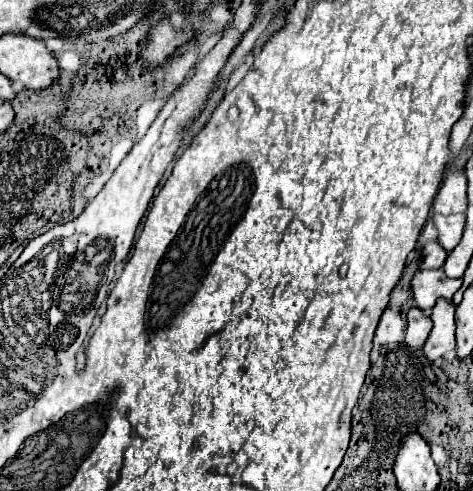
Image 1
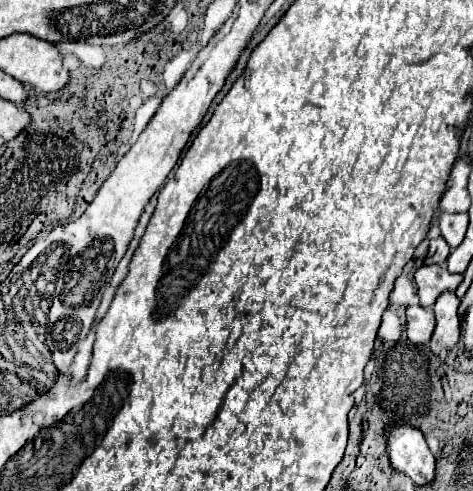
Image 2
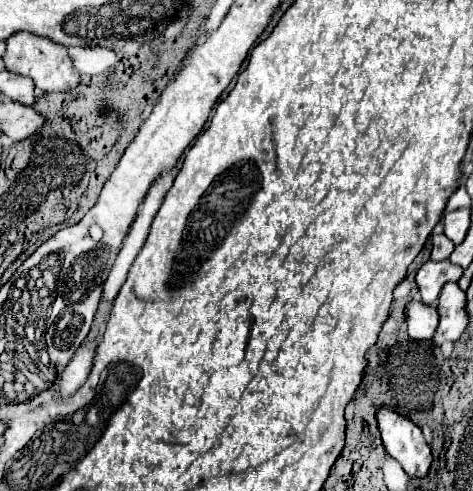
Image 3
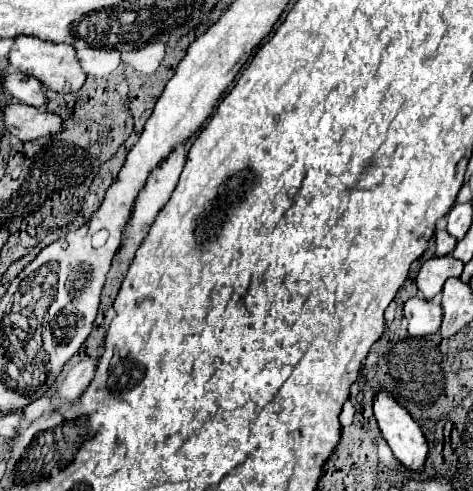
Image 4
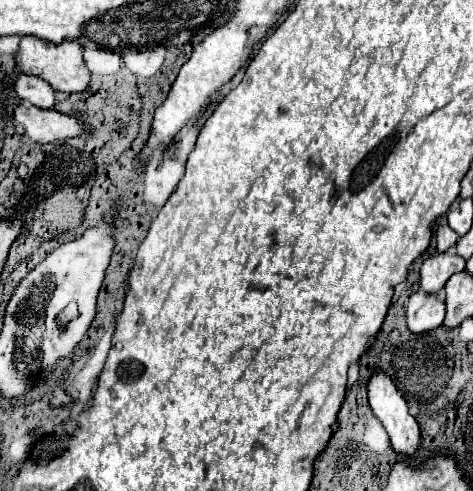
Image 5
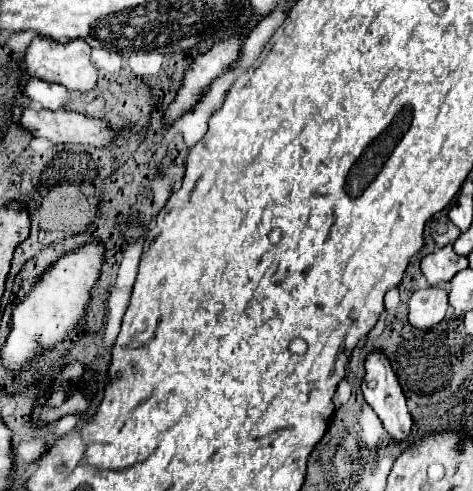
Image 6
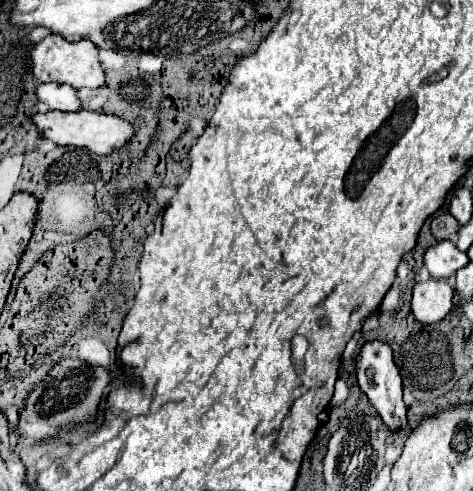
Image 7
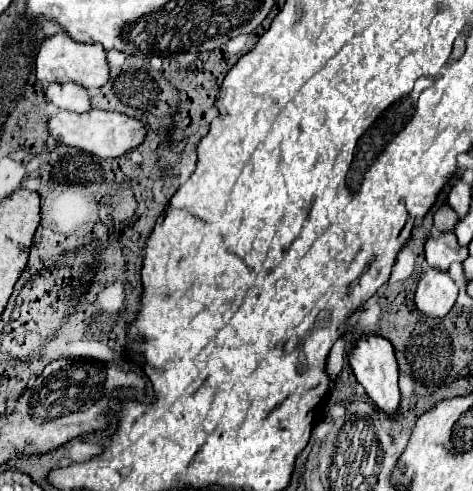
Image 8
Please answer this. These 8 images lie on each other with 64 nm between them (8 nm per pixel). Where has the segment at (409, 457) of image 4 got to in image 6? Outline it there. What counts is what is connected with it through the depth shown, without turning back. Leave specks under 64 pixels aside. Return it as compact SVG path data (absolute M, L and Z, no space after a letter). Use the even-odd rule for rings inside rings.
M374 352L366 358L366 376L362 382L362 392L366 402L372 406L372 410L378 414L378 418L382 420L386 432L396 440L396 442L404 442L410 438L412 428L414 428L414 420L406 408L406 396L398 384L396 374L390 368L388 358L382 352Z

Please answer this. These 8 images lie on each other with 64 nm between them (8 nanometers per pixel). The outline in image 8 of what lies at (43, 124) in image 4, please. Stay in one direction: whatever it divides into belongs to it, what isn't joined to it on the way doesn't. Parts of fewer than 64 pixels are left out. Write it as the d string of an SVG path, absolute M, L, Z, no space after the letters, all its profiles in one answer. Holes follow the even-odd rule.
M92 110L92 112L84 112L84 114L60 112L60 114L48 118L48 132L52 134L54 140L58 140L66 146L76 146L98 158L122 156L124 152L132 150L134 146L138 146L144 140L144 124L140 124L136 118L124 116L120 112L106 112L106 110Z

